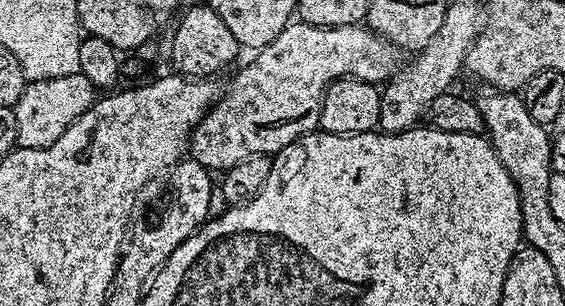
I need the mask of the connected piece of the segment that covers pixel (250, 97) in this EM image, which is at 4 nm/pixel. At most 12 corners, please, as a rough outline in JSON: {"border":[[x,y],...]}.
{"border":[[291,22],[189,137],[204,168],[318,131],[329,85],[381,86],[399,49]]}

